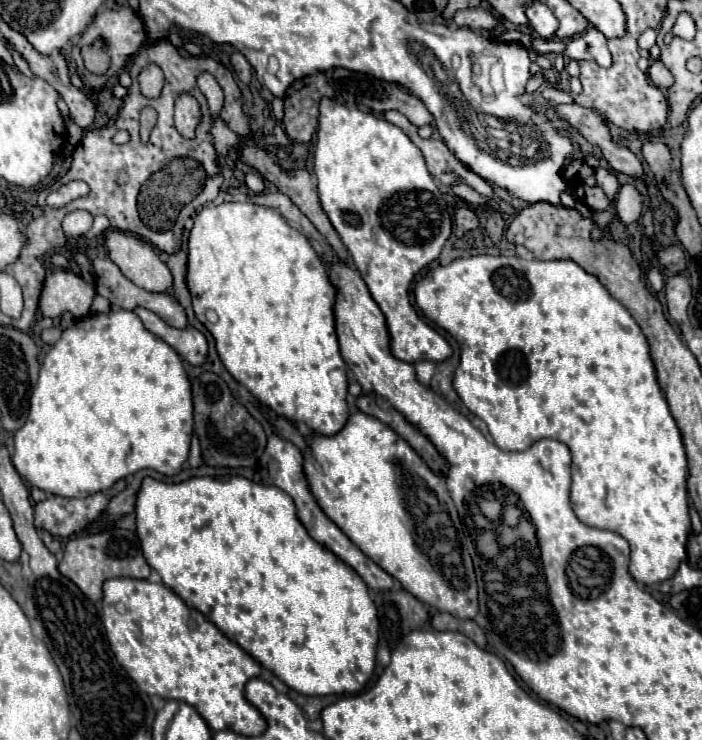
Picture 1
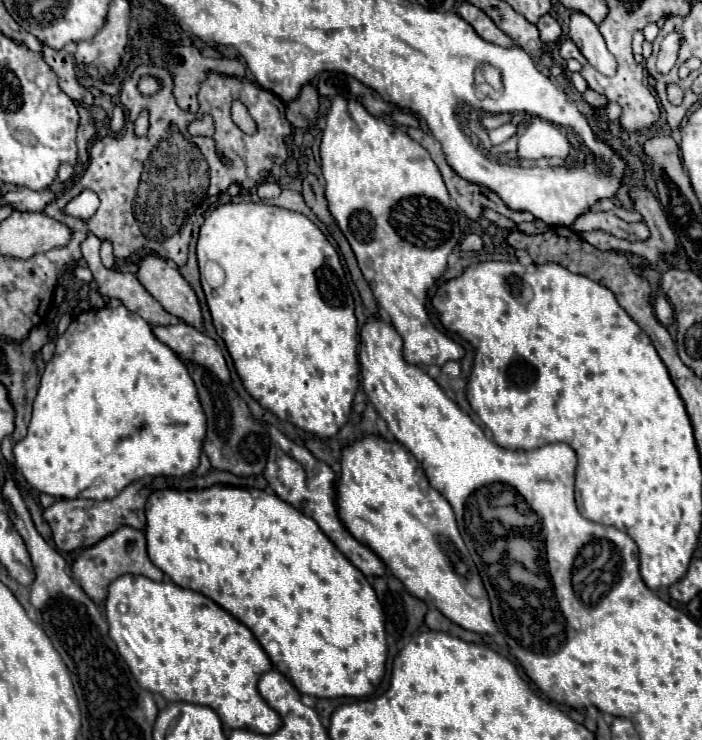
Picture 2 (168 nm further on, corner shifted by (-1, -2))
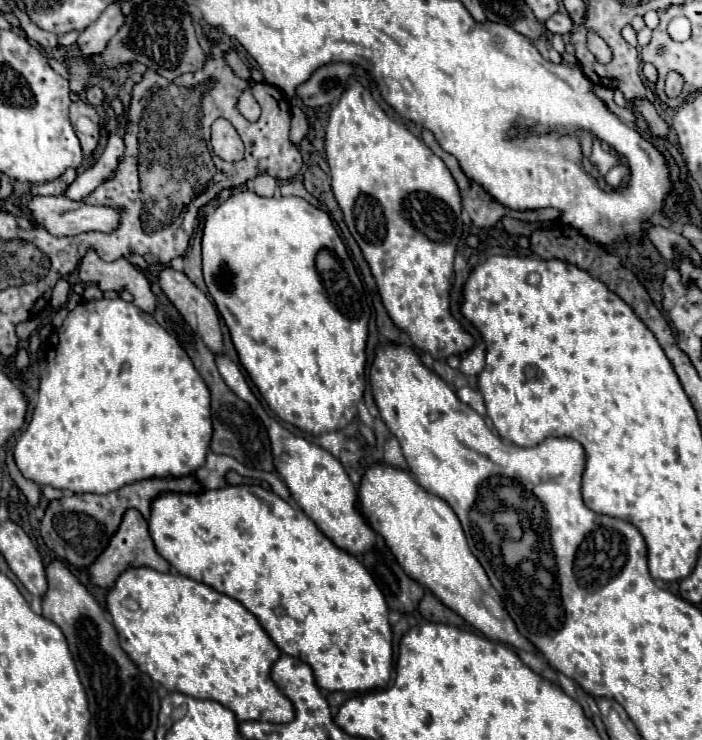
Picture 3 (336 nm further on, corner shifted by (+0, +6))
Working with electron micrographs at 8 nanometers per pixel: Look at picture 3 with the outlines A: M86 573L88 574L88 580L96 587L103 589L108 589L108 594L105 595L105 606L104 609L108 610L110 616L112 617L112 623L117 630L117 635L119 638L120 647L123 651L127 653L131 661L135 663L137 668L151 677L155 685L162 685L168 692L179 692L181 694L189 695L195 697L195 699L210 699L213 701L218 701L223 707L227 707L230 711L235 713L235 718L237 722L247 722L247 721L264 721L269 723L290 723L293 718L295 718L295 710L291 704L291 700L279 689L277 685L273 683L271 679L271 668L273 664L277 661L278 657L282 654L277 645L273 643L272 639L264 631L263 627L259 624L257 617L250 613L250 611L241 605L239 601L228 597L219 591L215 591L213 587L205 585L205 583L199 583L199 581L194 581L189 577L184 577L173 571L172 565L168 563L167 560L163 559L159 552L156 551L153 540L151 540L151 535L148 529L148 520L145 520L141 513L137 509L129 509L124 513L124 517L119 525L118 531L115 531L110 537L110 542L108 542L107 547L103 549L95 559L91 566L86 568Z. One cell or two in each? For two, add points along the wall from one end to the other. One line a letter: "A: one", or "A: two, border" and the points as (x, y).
A: two, border (172, 571), (161, 572), (148, 566), (130, 567), (115, 579), (109, 590)

